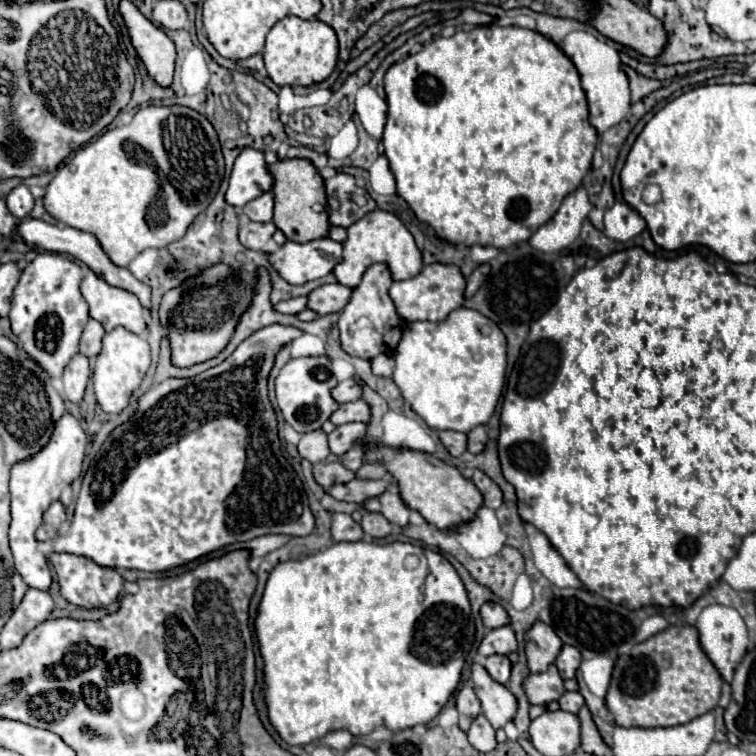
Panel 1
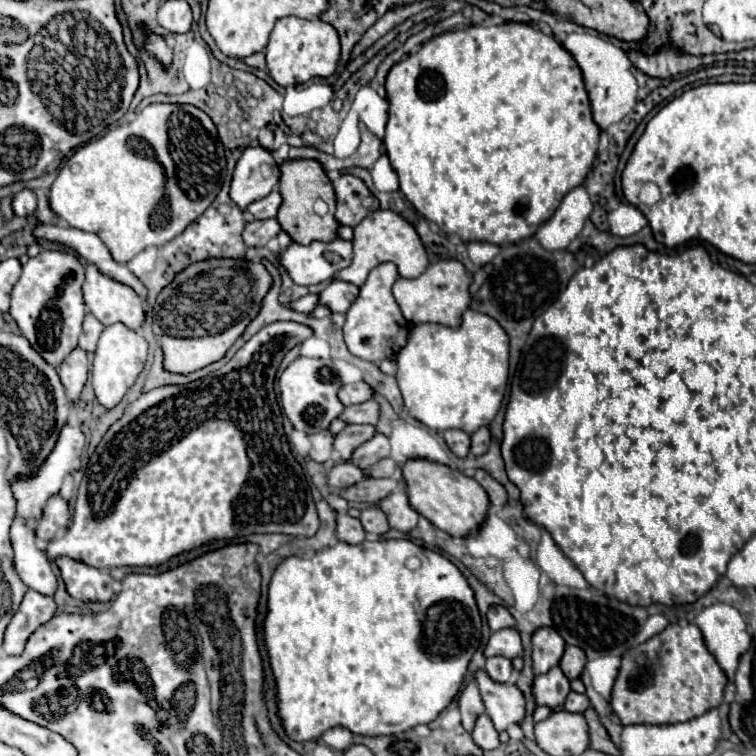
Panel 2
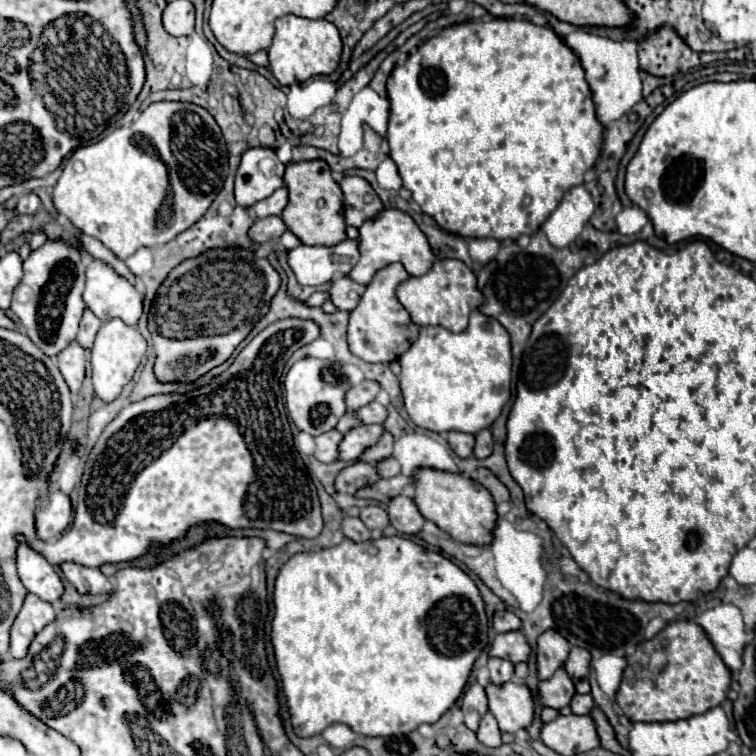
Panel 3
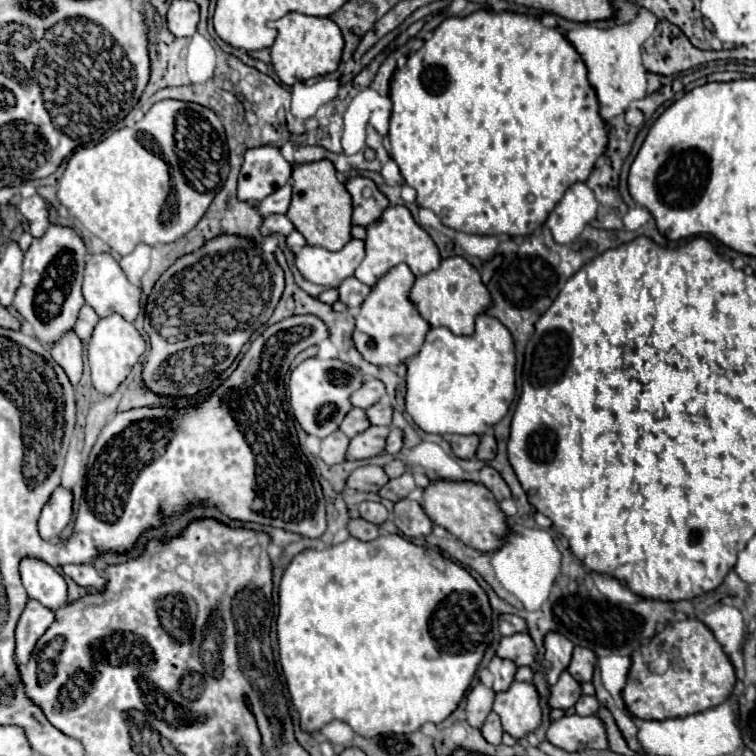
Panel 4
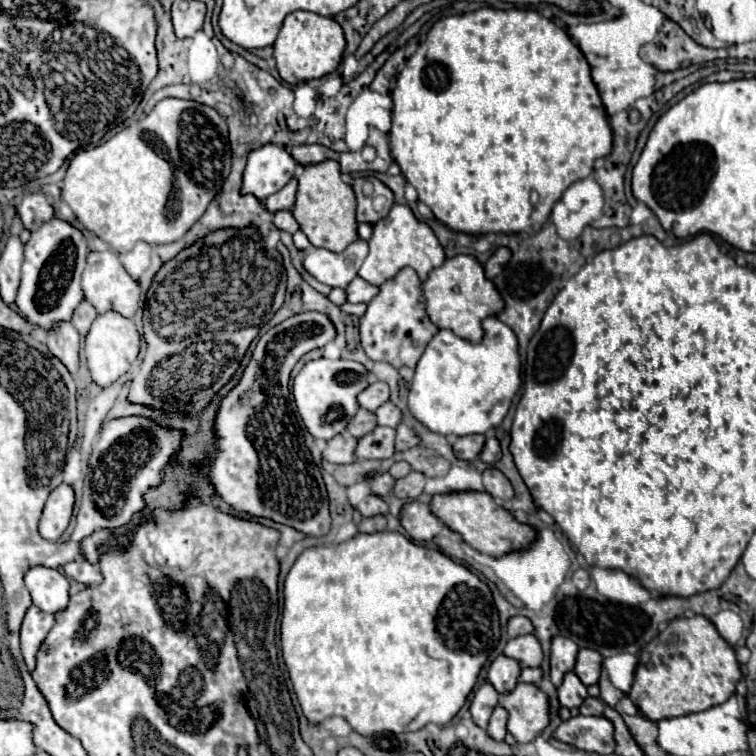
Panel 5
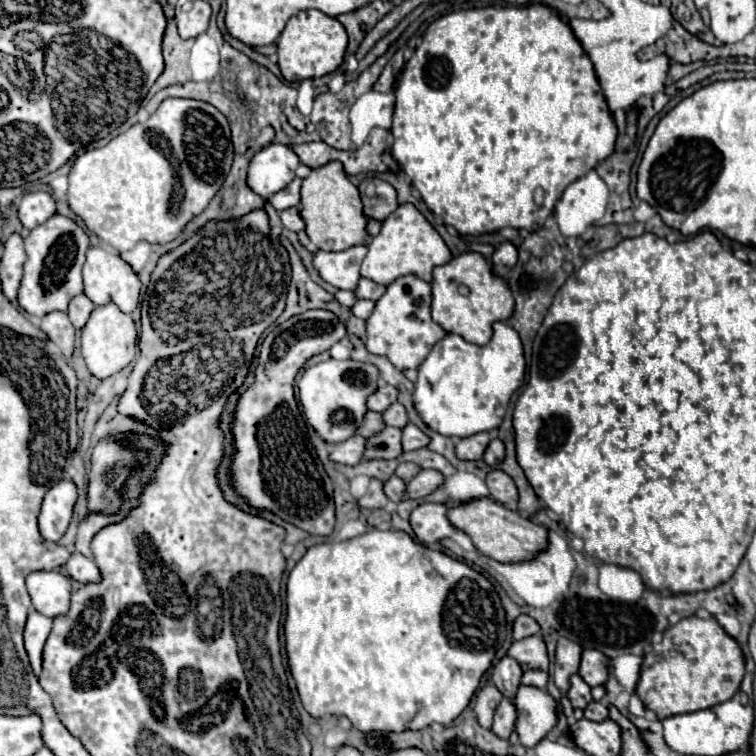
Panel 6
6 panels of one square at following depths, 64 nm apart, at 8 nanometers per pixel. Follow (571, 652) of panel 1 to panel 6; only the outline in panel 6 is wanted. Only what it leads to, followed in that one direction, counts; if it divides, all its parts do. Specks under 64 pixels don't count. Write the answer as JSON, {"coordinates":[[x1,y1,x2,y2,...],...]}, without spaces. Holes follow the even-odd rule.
{"coordinates":[[584,650,578,674,590,686,598,686,598,684,604,684,608,680,608,666,610,666,610,658,608,656,604,656,598,650]]}

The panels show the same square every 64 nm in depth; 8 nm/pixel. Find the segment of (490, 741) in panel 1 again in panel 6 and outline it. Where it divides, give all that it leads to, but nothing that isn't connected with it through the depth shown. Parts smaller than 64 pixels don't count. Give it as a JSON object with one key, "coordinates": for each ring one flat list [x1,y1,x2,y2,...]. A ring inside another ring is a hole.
{"coordinates":[[502,698,500,706,496,708,492,732,496,732,496,736,500,738,508,738,514,732,514,722,516,722,516,706,510,698]]}

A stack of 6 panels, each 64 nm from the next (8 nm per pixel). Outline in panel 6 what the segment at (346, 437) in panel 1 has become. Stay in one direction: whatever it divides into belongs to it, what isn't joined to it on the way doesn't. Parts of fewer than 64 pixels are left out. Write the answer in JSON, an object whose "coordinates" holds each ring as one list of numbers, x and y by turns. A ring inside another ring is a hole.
{"coordinates":[[386,426,382,434,368,438,368,448,364,452,368,460,374,460,374,458,392,460,392,458,398,458,400,454,402,454,402,430,392,426]]}

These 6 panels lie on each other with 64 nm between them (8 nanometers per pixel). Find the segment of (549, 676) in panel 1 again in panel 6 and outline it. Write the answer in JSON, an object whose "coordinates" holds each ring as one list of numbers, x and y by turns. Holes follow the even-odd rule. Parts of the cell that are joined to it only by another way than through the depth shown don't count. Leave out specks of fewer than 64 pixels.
{"coordinates":[[572,676,570,680,570,690,568,690,568,698,572,702,574,708,586,708,592,702,592,694,590,694,590,686,582,680,582,676]]}

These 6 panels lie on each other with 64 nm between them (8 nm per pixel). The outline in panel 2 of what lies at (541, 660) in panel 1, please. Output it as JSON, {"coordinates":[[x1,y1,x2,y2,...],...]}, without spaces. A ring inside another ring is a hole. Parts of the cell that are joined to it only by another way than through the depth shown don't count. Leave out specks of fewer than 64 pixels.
{"coordinates":[[540,628,532,636,532,660,534,660,534,674,546,674,550,668,558,666,566,642,554,628]]}

